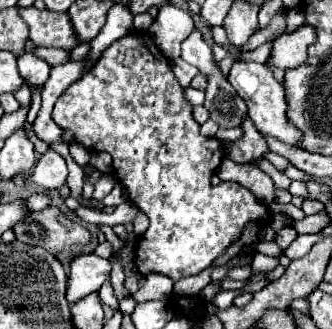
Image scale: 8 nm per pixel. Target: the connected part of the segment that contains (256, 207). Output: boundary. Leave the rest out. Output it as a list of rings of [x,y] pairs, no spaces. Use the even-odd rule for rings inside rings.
[[[133,30],[109,46],[93,70],[83,74],[59,96],[53,108],[53,120],[63,130],[71,130],[75,140],[87,150],[109,152],[113,156],[113,170],[125,186],[129,200],[149,216],[151,224],[139,238],[135,250],[135,266],[141,276],[157,272],[169,276],[173,282],[195,276],[213,266],[241,238],[247,224],[263,228],[271,218],[269,208],[249,188],[237,182],[211,186],[209,178],[225,157],[225,148],[219,140],[201,136],[199,124],[193,118],[193,106],[185,100],[185,90],[173,76],[171,62],[155,46],[149,32]]]

